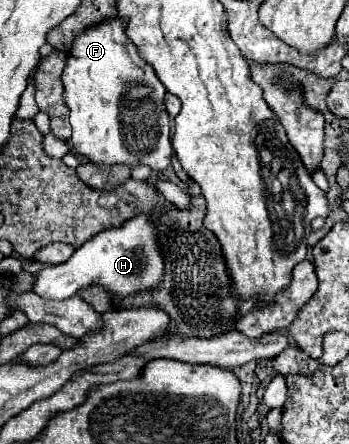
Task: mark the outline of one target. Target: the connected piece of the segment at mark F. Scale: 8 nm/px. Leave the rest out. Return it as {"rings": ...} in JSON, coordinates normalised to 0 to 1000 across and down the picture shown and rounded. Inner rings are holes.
{"rings":[[[330,36],[215,81],[181,158],[186,234],[209,284],[203,324],[278,369],[364,369],[387,378],[404,365],[444,387],[467,387],[490,369],[496,347],[484,261],[467,234],[479,203],[438,149],[364,90],[358,54],[347,36]]]}

